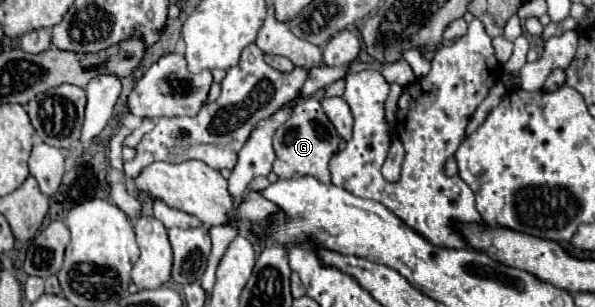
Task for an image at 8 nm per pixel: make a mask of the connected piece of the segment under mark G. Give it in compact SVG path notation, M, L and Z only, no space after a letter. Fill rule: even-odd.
M303 98L291 112L291 116L275 130L273 134L273 148L275 148L275 162L273 172L279 178L299 178L299 176L313 176L319 178L323 184L331 184L329 160L337 152L339 134L331 126L327 114L321 108L317 98Z

